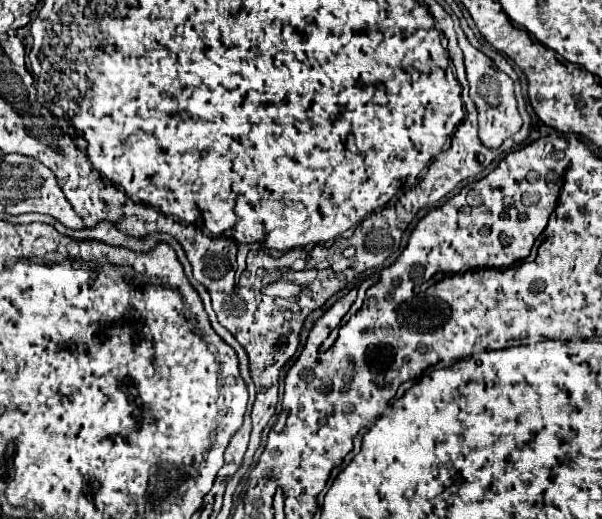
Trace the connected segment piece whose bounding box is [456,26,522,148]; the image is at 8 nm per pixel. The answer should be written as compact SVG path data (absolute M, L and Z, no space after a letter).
M456 26L456 34L458 34L458 46L464 52L464 66L466 66L466 78L470 82L470 98L474 100L474 104L478 106L478 120L480 120L480 140L488 146L488 148L496 148L502 144L502 140L506 140L508 136L516 134L522 126L522 118L518 114L516 108L516 98L514 98L514 86L510 76L506 76L504 72L500 72L494 62L482 54L480 50L476 50L468 38L464 36L462 28Z

